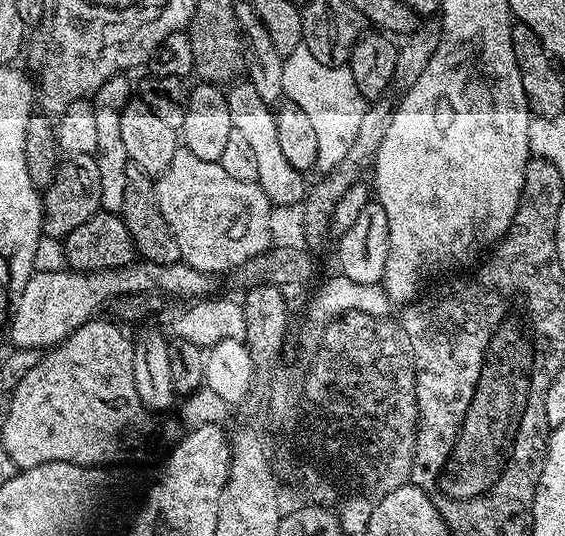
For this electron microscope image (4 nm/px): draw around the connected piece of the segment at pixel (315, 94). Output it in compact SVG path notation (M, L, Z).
M299 45L286 55L283 63L283 93L292 106L301 108L317 131L317 167L320 171L335 170L349 153L353 140L361 125L361 116L369 109L368 103L357 92L353 84L353 72L347 66L326 66L309 52L309 48Z

